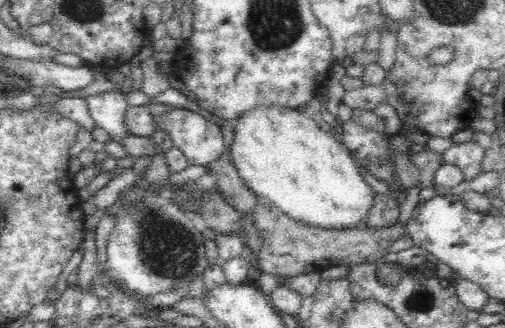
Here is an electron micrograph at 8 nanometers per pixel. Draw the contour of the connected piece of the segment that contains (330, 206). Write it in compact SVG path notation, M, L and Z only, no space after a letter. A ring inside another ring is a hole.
M258 104L240 112L233 120L233 142L229 150L241 180L257 198L267 199L284 214L312 226L349 228L357 226L371 206L373 190L364 181L347 148L323 130L313 117L287 105Z

